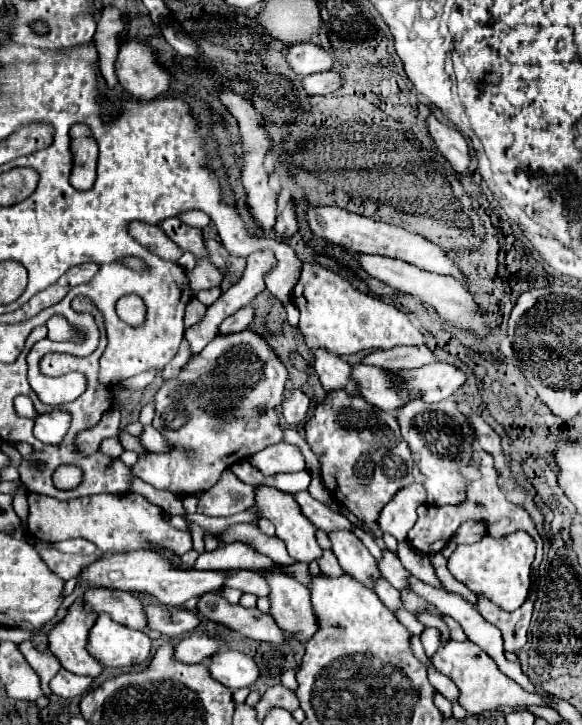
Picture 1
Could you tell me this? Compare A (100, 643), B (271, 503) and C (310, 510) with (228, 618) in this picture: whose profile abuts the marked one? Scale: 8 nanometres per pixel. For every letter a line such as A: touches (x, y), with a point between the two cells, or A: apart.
A: apart
B: apart
C: apart

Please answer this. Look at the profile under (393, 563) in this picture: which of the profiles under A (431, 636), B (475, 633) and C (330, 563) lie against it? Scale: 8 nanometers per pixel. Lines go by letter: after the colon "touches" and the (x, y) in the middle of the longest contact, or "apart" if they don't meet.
A: apart
B: touches (406, 581)
C: apart

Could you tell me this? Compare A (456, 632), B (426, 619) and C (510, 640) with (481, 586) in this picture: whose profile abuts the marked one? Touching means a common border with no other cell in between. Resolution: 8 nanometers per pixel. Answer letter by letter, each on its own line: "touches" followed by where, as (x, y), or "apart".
A: apart
B: apart
C: touches (495, 603)

